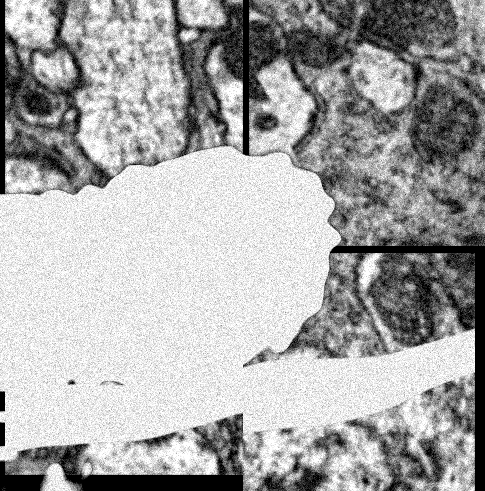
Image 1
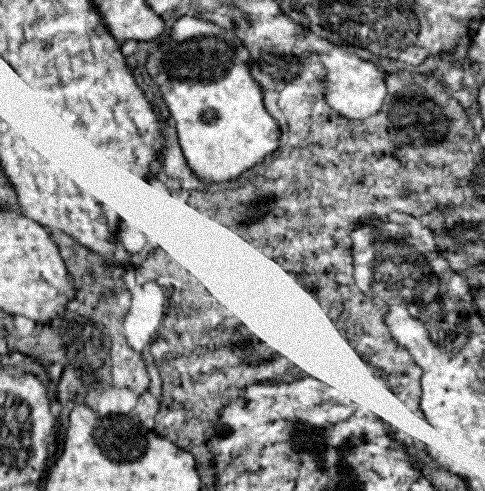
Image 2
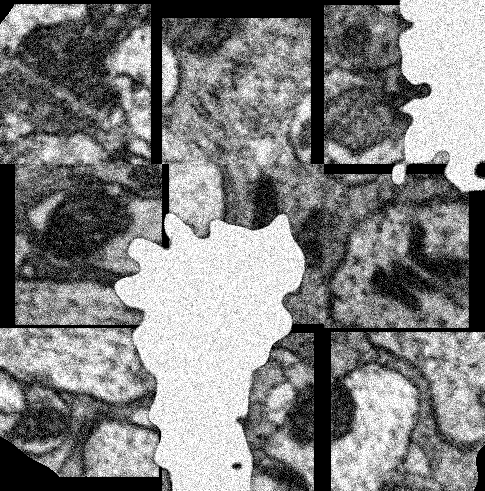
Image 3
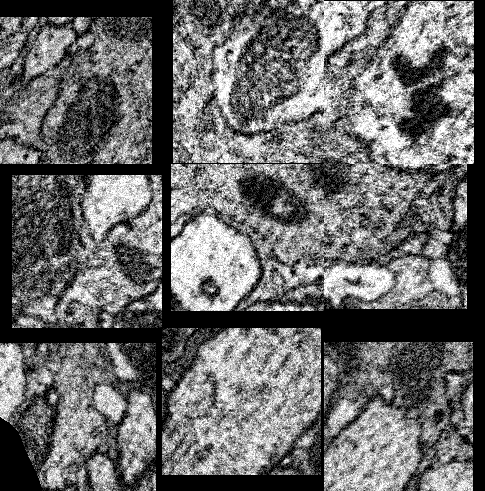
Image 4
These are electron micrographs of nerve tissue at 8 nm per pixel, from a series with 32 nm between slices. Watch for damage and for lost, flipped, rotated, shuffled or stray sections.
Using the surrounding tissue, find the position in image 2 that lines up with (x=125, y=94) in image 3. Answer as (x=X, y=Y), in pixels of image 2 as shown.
(x=310, y=74)

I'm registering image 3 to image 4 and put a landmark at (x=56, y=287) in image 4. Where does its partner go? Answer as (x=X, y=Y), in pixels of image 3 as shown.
(x=47, y=123)

